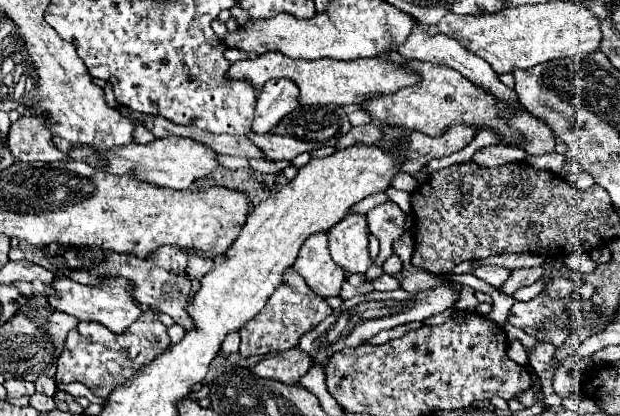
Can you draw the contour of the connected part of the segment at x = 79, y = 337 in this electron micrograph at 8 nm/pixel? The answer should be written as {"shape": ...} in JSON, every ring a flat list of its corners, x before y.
{"shape":[[145,312,137,324,131,324,131,328,125,330,125,334,113,334,109,328,99,326,99,324,83,324,75,330,69,332,67,344,63,354,57,358,57,382,69,384,69,382,81,382,85,384,95,396,101,400,107,400,109,394,121,386,133,372,135,368,141,368,141,364,147,364,153,360,161,348,169,346,169,334,167,326,159,320,155,312]]}

